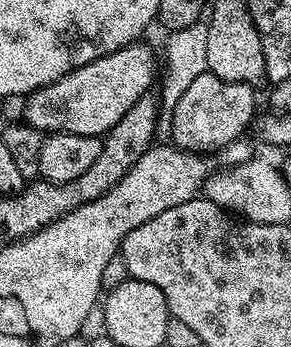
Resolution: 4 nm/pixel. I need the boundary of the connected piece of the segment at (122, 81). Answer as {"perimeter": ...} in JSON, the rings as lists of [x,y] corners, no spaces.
{"perimeter":[[[132,44],[112,54],[101,56],[81,68],[69,71],[65,76],[61,76],[61,80],[37,88],[32,94],[26,95],[24,102],[27,103],[23,106],[22,121],[33,129],[42,131],[44,135],[76,134],[94,138],[106,136],[123,119],[125,112],[129,112],[129,108],[133,108],[133,104],[137,104],[137,100],[150,91],[147,89],[155,78],[157,54],[156,51],[154,54],[149,47],[143,45]]]}

